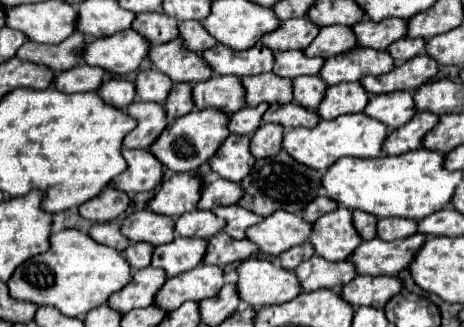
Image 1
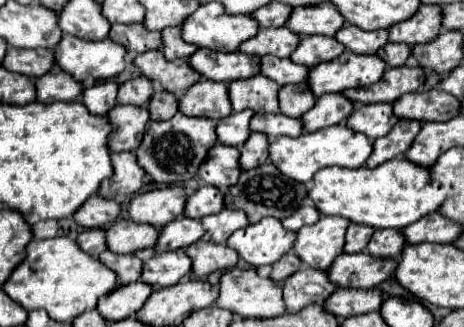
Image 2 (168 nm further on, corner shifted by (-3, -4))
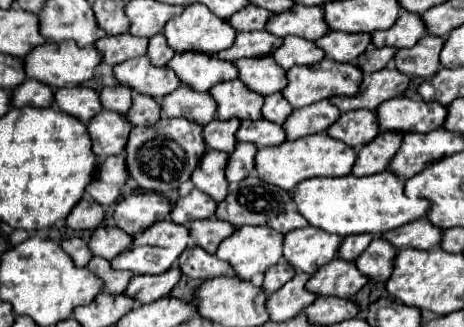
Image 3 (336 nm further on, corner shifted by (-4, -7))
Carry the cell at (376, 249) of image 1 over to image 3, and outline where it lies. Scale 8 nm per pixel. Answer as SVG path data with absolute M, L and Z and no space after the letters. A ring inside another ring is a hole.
M334 259L320 267L306 283L306 289L316 295L334 295L334 297L354 297L368 279L356 271L356 265L350 261Z

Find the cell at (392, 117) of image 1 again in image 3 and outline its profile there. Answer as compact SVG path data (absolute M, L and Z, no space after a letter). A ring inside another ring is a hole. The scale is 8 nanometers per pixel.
M366 109L348 111L342 113L340 119L336 119L336 123L332 123L332 127L326 129L326 133L332 139L344 141L346 145L356 149L370 143L378 135L378 121L372 111Z

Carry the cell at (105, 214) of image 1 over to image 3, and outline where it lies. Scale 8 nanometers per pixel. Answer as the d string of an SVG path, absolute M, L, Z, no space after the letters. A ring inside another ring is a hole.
M84 197L80 199L80 203L70 211L66 225L78 231L86 231L86 229L96 229L104 219L104 209L102 205L98 205L96 201Z

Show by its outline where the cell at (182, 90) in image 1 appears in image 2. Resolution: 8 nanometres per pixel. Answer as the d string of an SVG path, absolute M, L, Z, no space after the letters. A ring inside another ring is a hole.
M157 90L147 104L151 112L151 120L171 120L179 112L179 100L175 94L167 90Z

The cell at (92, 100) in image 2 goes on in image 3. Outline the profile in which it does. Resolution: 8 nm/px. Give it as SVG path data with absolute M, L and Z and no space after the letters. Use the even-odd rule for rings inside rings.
M62 87L54 93L54 103L60 111L88 123L96 113L102 111L98 93L88 87Z

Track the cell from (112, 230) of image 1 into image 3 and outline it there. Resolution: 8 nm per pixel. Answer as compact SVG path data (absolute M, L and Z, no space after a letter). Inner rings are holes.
M72 237L72 239L64 239L60 243L60 247L64 249L64 253L70 255L70 259L76 263L76 267L86 267L88 259L92 257L90 249L88 249L88 243L80 237Z

